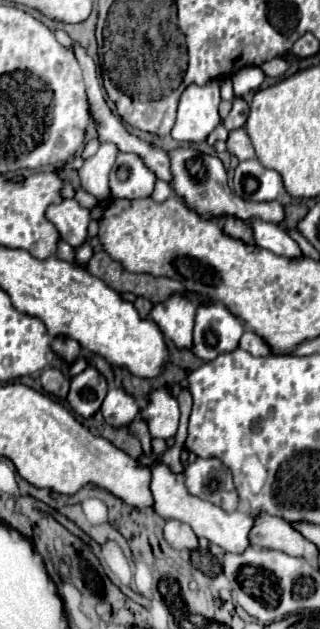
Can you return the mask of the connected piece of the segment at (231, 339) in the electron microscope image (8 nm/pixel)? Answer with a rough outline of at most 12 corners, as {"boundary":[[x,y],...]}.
{"boundary":[[224,304],[198,306],[194,354],[234,352],[240,322]]}

